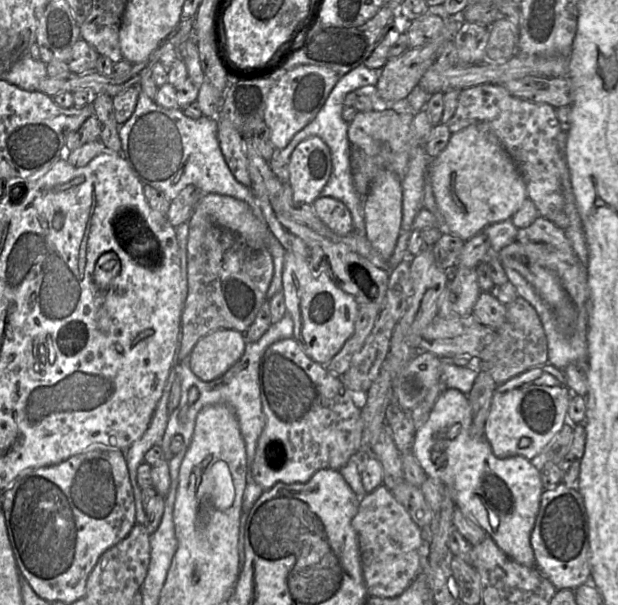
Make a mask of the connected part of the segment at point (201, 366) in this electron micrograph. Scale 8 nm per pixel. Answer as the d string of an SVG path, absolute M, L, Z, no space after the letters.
M215 330L203 336L194 346L188 358L190 369L203 381L219 378L242 357L246 344L242 332Z

